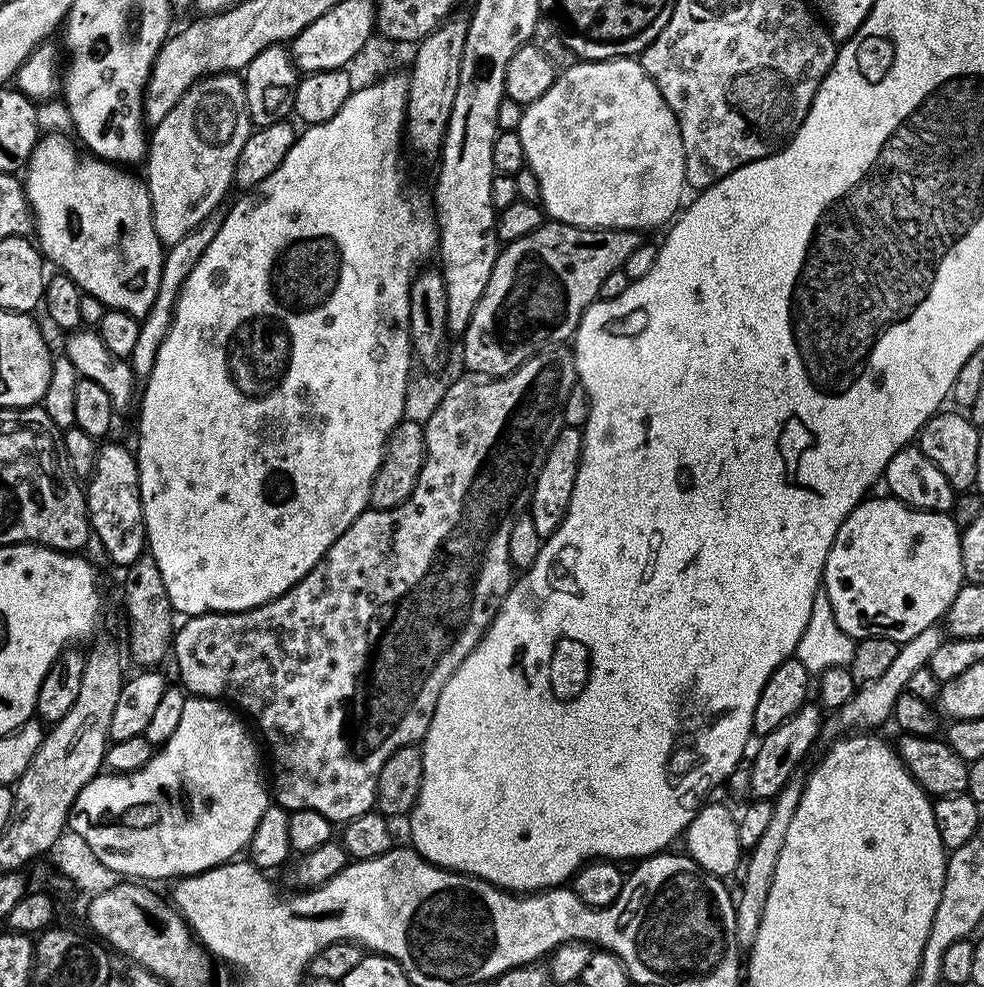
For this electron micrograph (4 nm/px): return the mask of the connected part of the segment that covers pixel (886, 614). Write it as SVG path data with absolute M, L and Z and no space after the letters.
M873 495L871 498L865 498L857 504L855 510L842 522L842 526L830 546L830 554L824 563L822 590L830 598L830 606L834 606L834 618L838 618L838 626L842 626L842 630L846 630L846 634L850 634L855 641L882 638L903 642L914 638L914 634L922 634L922 630L931 628L937 622L945 619L948 607L954 602L958 590L963 588L966 583L964 567L962 566L962 546L960 545L961 525L956 525L951 520L953 517L949 513L923 512L920 508L909 508L908 505L901 502L901 500L893 498L891 495L883 495L876 497Z

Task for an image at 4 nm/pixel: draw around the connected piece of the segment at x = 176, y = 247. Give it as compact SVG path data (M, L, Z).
M223 207L215 208L197 228L190 230L190 234L186 234L186 238L174 242L165 251L158 294L154 298L154 306L140 320L138 342L134 346L134 354L130 358L132 373L137 378L146 378L154 370L154 362L158 358L158 350L172 326L173 317L176 315L176 304L180 298L180 287L186 282L186 278L190 278L190 270L194 270L194 266L198 266L198 258L202 258L206 246L210 246L210 242L214 242L215 236L218 235L218 230L222 230L224 213L225 209Z

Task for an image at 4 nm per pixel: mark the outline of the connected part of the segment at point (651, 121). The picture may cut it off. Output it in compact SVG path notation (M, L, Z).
M621 58L618 60L578 62L572 68L563 69L557 75L556 81L550 86L550 90L546 90L546 94L542 94L542 98L538 98L524 108L518 131L522 138L522 150L526 150L527 167L532 168L538 178L543 211L553 221L578 226L579 228L645 230L644 228L656 228L659 224L665 223L664 225L667 225L681 211L680 199L683 198L684 192L686 193L682 134L670 106L666 106L656 83L644 73L644 68L639 59Z

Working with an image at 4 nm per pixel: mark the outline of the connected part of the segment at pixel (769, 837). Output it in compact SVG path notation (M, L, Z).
M793 778L772 801L772 813L768 829L762 834L758 846L747 853L749 866L744 880L739 881L740 896L735 897L736 913L734 914L734 938L741 949L751 949L754 938L758 936L758 926L762 924L762 910L766 910L766 898L770 894L770 882L774 878L774 870L778 866L778 854L782 854L782 846L786 842L786 830L790 830L790 821L794 819L794 810L798 810L798 802L804 793L803 783Z

